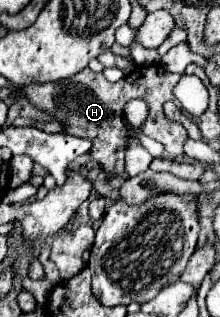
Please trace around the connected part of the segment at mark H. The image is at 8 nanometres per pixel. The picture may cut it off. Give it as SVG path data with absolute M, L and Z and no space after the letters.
M144 65L136 67L132 73L128 73L118 83L108 83L102 73L92 73L90 69L80 71L72 79L60 81L60 83L34 83L32 87L24 87L26 97L40 109L54 115L54 119L60 119L60 123L68 123L70 135L92 139L92 151L90 157L96 159L104 171L114 171L116 175L124 173L124 153L126 153L126 135L130 139L131 134L126 131L126 125L122 121L122 109L130 99L142 97L150 105L150 117L135 132L160 141L166 151L172 155L184 155L183 145L186 139L186 131L182 125L172 123L164 115L164 103L174 101L172 89L180 81L178 73L168 73L160 65Z

